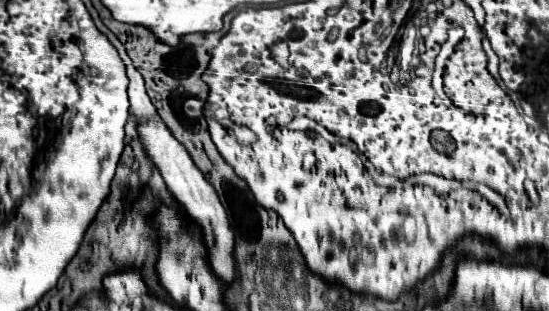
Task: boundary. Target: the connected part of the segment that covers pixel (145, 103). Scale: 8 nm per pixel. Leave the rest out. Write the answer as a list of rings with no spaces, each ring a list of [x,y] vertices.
[[[112,33],[112,37],[108,37],[112,41],[112,45],[118,49],[124,65],[126,65],[126,73],[130,79],[128,85],[128,97],[130,97],[130,113],[136,117],[136,131],[142,143],[142,149],[146,151],[146,155],[150,157],[150,161],[158,167],[168,191],[178,199],[178,203],[186,209],[186,213],[190,213],[190,217],[194,217],[198,221],[198,225],[202,225],[202,231],[206,233],[206,245],[210,245],[210,263],[214,265],[214,269],[218,269],[218,273],[222,273],[222,277],[226,277],[226,281],[232,283],[234,279],[234,259],[232,259],[232,247],[234,247],[234,233],[230,229],[228,223],[228,215],[218,199],[218,195],[214,193],[214,187],[204,179],[202,171],[196,167],[194,159],[190,157],[188,149],[182,147],[182,143],[172,135],[172,131],[166,127],[166,123],[162,121],[162,117],[158,115],[156,107],[152,105],[146,87],[144,87],[144,79],[142,75],[132,67],[130,57],[126,55],[124,45],[118,41],[118,37]]]

